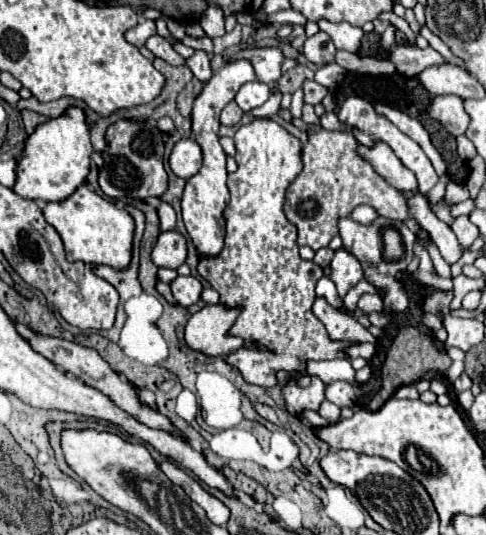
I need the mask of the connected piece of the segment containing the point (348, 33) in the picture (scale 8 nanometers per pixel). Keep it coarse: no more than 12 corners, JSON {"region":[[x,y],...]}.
{"region":[[321,20],[337,50],[357,52],[363,30],[347,22]]}

